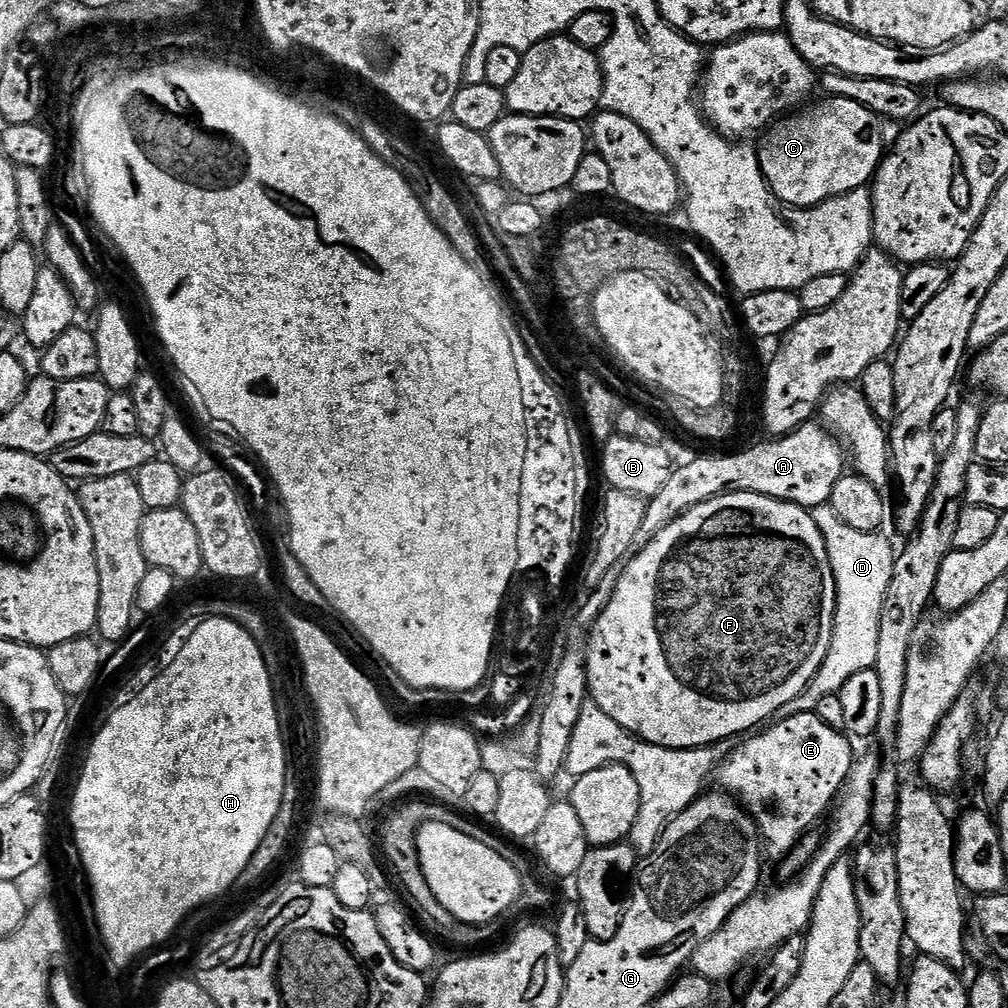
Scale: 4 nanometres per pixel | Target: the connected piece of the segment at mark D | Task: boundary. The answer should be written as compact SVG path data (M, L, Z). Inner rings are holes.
M831 503L811 509L814 522L826 542L830 566L836 579L836 621L832 631L830 650L826 662L818 668L818 674L810 686L794 702L786 702L779 710L779 719L794 714L815 712L822 698L839 696L842 686L854 678L854 674L875 669L878 658L878 622L882 622L882 602L886 602L886 590L890 590L890 574L894 570L897 553L892 544L880 532L863 532L846 526L834 511Z

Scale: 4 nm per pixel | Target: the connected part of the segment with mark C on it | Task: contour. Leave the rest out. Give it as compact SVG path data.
M837 96L824 98L821 104L814 105L809 112L803 112L796 110L777 119L774 126L759 137L760 169L772 193L784 204L791 204L794 208L813 208L815 204L865 187L875 177L876 169L886 155L884 132L880 129L881 117L875 116L858 102Z

